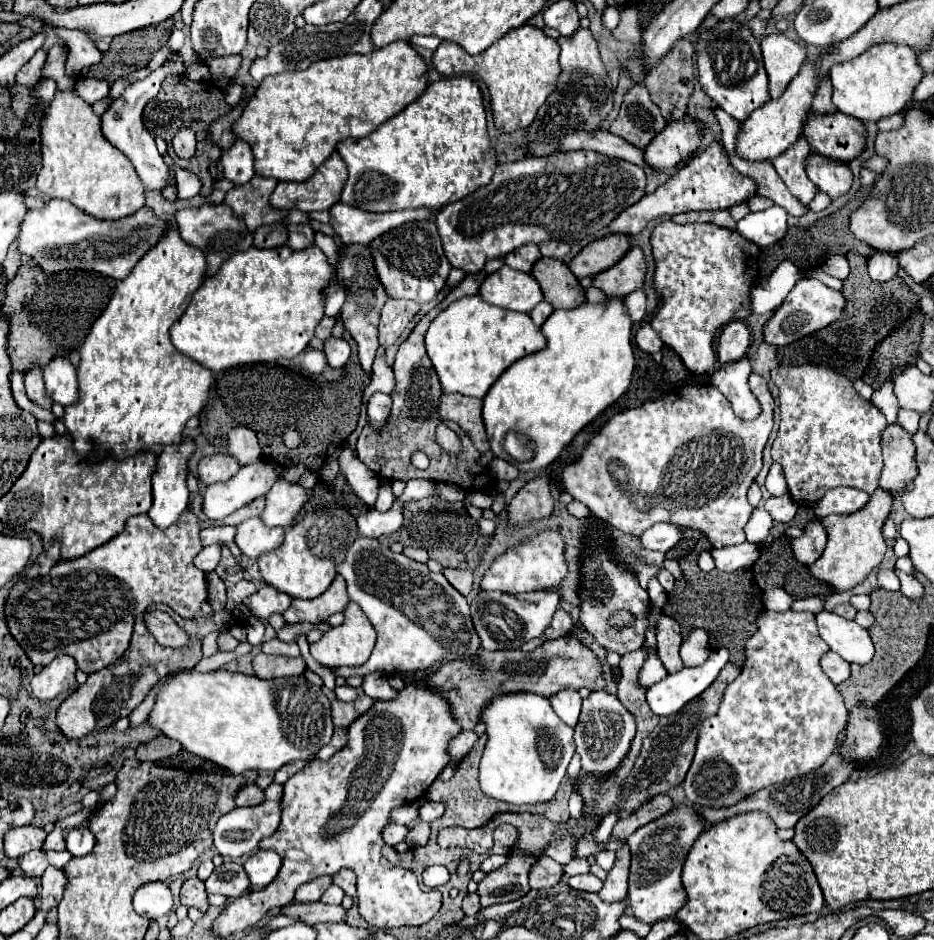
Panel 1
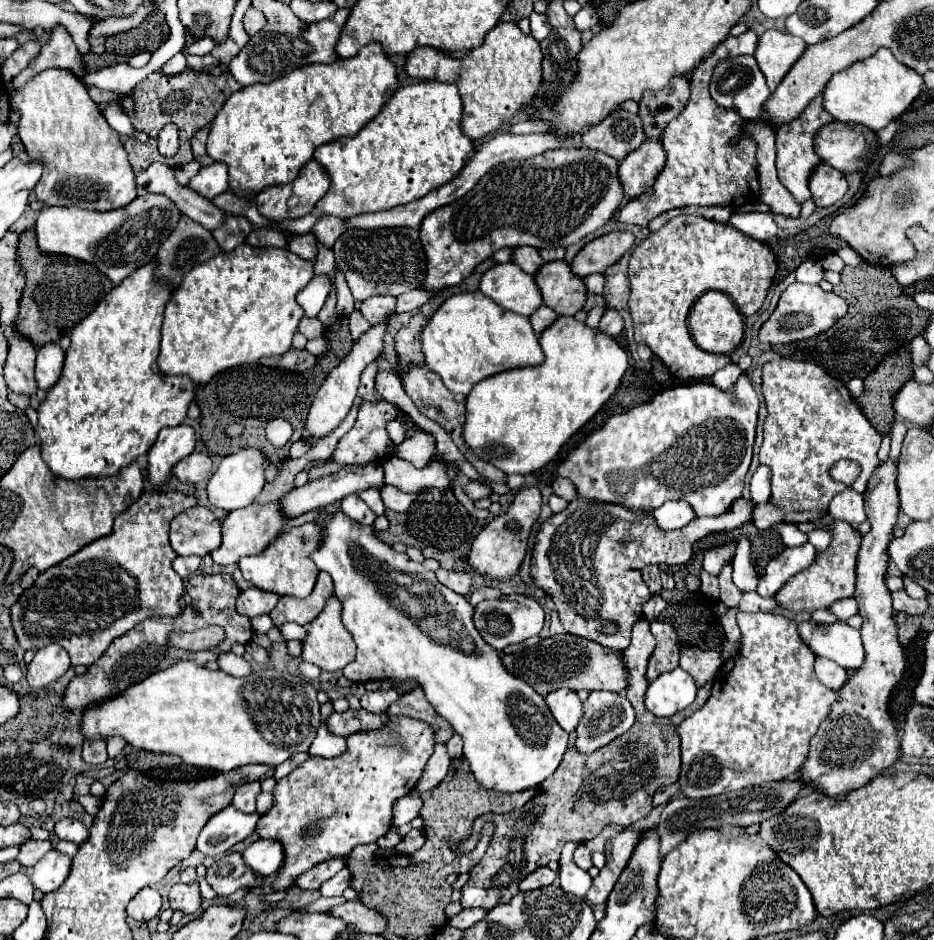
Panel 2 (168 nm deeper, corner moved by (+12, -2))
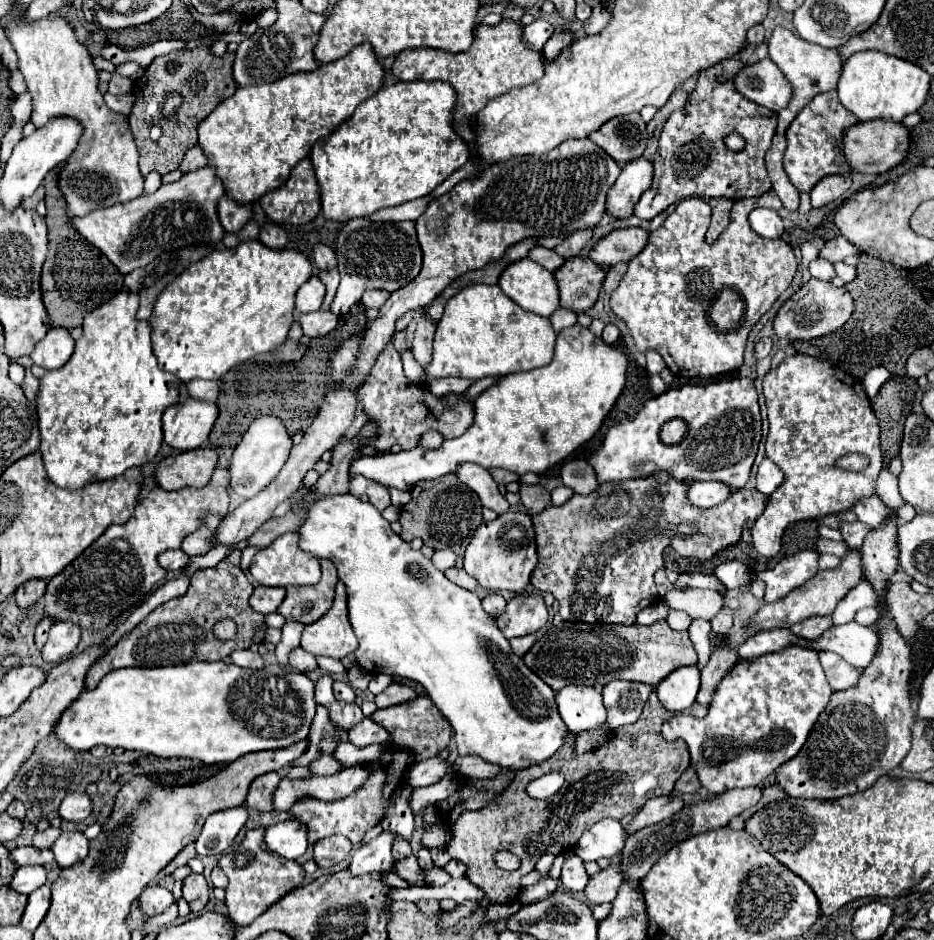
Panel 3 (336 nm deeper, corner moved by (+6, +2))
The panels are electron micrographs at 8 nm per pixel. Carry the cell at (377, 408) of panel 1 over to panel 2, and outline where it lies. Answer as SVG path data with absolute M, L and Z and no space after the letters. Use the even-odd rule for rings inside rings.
M372 400L372 402L362 402L358 420L354 428L338 442L334 450L334 460L340 464L368 464L384 458L386 454L394 452L394 444L386 432L386 424L396 416L396 406L384 400Z

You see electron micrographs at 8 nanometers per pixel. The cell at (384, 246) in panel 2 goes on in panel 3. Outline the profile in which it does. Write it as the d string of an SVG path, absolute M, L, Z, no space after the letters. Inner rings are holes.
M354 218L344 224L336 240L340 286L332 302L332 314L346 314L360 302L364 290L380 288L394 292L412 282L422 266L422 250L416 238L414 222L372 222L370 218Z

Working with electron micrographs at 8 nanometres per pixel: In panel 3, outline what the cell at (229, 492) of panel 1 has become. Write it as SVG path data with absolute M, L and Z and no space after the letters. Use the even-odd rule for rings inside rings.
M268 414L268 416L260 416L252 420L242 442L236 446L232 454L230 488L242 498L254 498L260 490L264 490L274 480L274 476L280 472L280 468L288 460L290 450L292 450L292 436L288 434L284 422L278 416Z

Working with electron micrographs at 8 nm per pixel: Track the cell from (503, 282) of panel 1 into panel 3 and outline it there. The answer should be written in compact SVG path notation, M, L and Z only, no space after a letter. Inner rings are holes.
M530 258L518 260L502 272L498 286L524 310L550 316L560 308L560 294L554 274Z

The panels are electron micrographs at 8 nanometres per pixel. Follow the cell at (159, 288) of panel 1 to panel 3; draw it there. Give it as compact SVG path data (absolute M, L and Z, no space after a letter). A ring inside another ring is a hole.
M120 292L110 302L86 316L84 334L76 342L72 358L58 370L44 370L36 394L40 454L48 478L64 490L80 490L86 484L120 476L124 470L142 466L158 454L162 446L162 412L178 402L180 380L158 368L150 344L150 324L136 320L138 296Z

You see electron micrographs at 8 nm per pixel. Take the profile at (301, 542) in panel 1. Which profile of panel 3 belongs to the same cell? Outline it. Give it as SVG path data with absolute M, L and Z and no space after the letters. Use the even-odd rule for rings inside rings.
M286 532L278 536L268 548L256 552L252 564L250 564L250 574L254 580L262 586L312 586L320 578L320 562L314 554L308 554L298 548L298 534L296 532Z

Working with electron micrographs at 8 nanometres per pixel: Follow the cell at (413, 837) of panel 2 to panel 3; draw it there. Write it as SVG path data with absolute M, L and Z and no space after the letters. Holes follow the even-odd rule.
M434 824L422 838L424 848L444 848L450 842L450 828L444 824Z

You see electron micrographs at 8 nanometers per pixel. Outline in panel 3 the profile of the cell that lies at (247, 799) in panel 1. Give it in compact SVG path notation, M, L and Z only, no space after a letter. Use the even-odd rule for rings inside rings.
M270 772L270 774L264 774L264 776L258 776L252 786L250 786L250 792L248 792L248 798L246 798L246 804L250 808L256 808L260 812L268 812L274 808L274 802L272 802L272 796L278 788L278 782L280 782L280 776L276 772Z

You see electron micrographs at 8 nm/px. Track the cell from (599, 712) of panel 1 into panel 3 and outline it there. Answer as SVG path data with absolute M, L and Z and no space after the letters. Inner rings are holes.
M614 680L604 686L604 706L608 710L606 724L610 728L620 728L626 724L632 724L640 718L642 708L652 694L654 686L648 686L644 682L624 682Z

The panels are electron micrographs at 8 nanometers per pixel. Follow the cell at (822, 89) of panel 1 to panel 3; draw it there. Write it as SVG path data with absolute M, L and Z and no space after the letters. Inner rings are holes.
M836 90L822 92L816 98L812 98L794 118L790 128L786 130L786 152L784 152L784 170L790 178L790 182L800 192L810 192L820 178L830 174L850 174L852 168L848 166L844 152L842 152L842 138L844 132L854 126L858 118L850 114L840 102Z

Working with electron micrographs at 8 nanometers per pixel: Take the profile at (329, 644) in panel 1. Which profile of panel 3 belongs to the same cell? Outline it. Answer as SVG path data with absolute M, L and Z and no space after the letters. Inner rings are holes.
M342 582L336 586L332 608L318 622L312 622L304 628L300 646L314 656L330 656L338 660L358 648L358 638L354 636L348 620L346 586Z

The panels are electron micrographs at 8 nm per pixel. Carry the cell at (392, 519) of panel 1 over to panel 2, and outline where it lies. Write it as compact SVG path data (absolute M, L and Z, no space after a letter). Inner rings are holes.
M350 494L348 498L344 498L342 504L340 504L340 508L342 508L342 512L350 520L354 520L354 522L358 522L362 526L372 526L374 518L376 518L376 514L358 496L354 496L354 494Z

